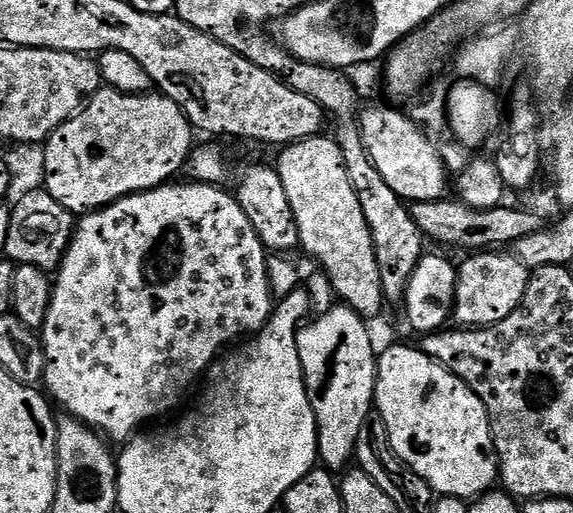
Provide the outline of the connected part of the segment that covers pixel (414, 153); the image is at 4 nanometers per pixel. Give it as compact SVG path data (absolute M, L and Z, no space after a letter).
M363 108L359 112L363 146L367 146L375 170L383 174L383 182L406 202L442 199L448 188L450 191L451 180L438 145L433 145L413 121L393 108Z

